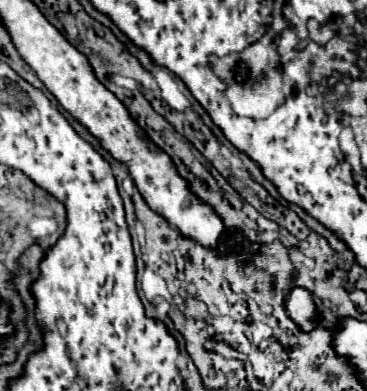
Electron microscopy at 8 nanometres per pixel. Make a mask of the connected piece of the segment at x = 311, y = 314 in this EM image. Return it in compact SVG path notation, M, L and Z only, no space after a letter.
M302 287L292 289L292 293L288 295L288 301L286 301L286 309L288 309L290 317L292 317L304 331L310 331L310 329L316 327L318 311L316 311L316 305L314 305L314 301L312 301L310 291L306 291L306 289L302 289Z

